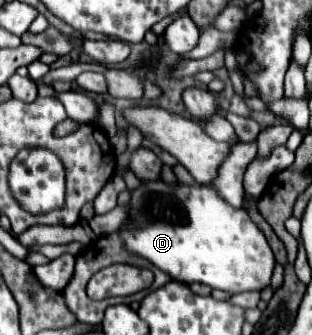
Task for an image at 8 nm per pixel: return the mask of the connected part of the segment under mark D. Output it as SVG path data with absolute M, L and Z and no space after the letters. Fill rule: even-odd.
M146 179L146 181L140 181L140 185L136 189L130 189L130 201L126 203L126 209L128 209L128 217L122 221L120 231L118 231L124 249L130 255L136 255L136 257L142 257L142 259L150 261L152 265L156 265L158 269L168 273L172 279L182 281L182 283L204 283L204 285L210 285L214 289L222 289L222 291L230 291L230 293L262 291L270 283L272 269L274 269L274 255L272 255L272 249L270 249L266 237L264 235L244 235L244 221L232 221L232 205L226 203L210 183L182 183L182 181L176 181L174 185L168 185L164 179Z

